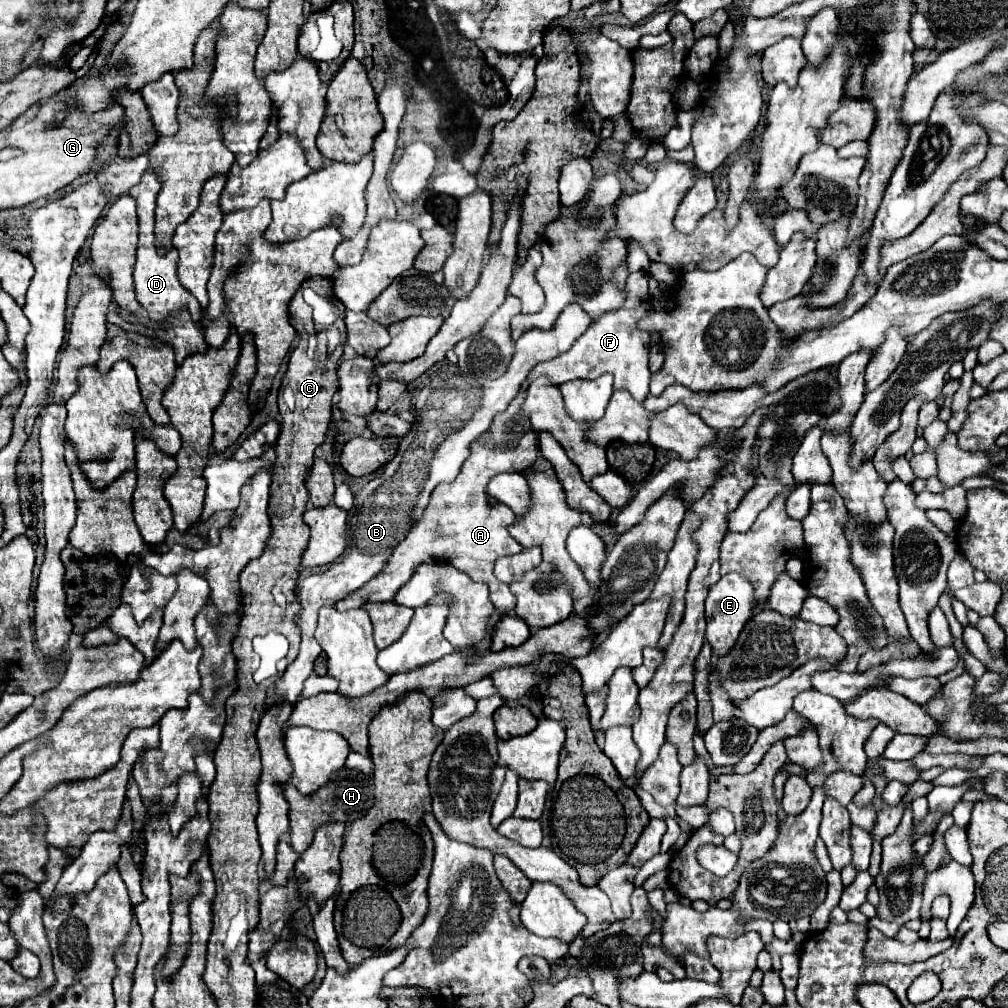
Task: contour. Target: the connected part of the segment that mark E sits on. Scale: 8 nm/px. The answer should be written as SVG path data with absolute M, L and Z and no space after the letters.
M726 574L722 576L710 590L706 598L706 642L712 648L714 656L724 656L732 646L736 644L736 638L740 636L740 630L744 624L754 616L754 586L740 574Z

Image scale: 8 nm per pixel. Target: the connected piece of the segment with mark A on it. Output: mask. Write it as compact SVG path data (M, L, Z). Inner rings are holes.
M526 430L520 438L518 446L510 450L490 450L482 444L470 444L470 456L462 464L462 470L458 478L450 484L440 484L430 496L430 504L426 506L424 514L414 522L408 536L396 546L392 556L388 558L388 566L384 566L384 574L380 578L372 578L368 586L362 586L362 590L354 590L348 594L348 598L342 598L334 604L336 610L352 610L362 608L366 602L388 602L394 600L394 594L402 584L406 584L418 564L452 564L458 570L464 570L470 574L472 580L484 582L490 588L490 600L498 610L506 610L510 614L516 606L516 598L510 592L508 584L500 582L494 576L494 564L496 558L502 558L504 554L516 554L522 550L522 546L508 534L508 526L516 520L516 514L504 506L504 504L492 504L486 494L488 482L500 474L500 472L518 472L528 470L538 452L538 436L534 430Z

